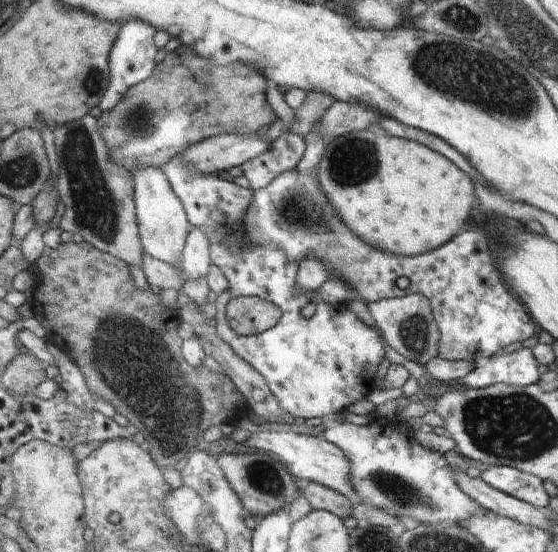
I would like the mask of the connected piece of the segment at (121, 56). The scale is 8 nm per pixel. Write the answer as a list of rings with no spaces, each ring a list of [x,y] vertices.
[[[142,20],[123,23],[121,34],[110,53],[110,86],[98,105],[103,112],[117,111],[117,106],[128,99],[132,90],[144,83],[147,77],[151,77],[156,65],[155,56],[158,52],[158,48],[154,45],[156,33],[157,31],[149,23]]]

